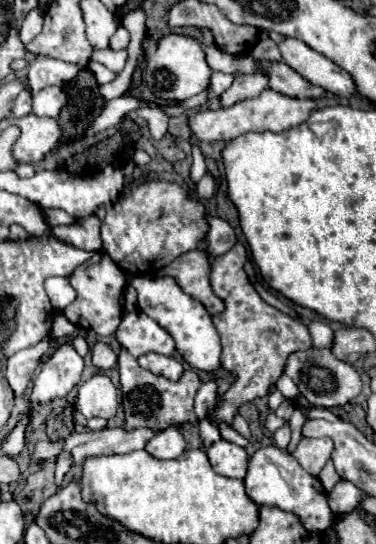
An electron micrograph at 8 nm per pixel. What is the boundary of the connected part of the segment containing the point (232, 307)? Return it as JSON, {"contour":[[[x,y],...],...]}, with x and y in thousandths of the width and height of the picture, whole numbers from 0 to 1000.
{"contour":[[[628,447],[606,465],[574,472],[559,487],[564,535],[596,553],[596,572],[580,579],[585,590],[569,590],[569,601],[590,623],[590,675],[628,693],[617,711],[574,733],[574,744],[553,763],[564,778],[612,781],[649,741],[713,722],[713,715],[750,689],[755,667],[771,649],[814,645],[830,638],[819,601],[798,586],[777,586],[691,550],[691,542],[660,517],[649,480],[654,458],[649,450]]]}

